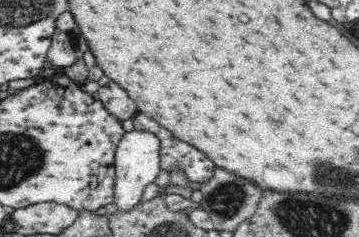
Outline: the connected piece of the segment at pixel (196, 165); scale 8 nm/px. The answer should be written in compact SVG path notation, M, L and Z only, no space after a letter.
M140 110L131 117L134 131L153 133L159 144L159 167L171 173L173 169L185 173L185 177L195 183L195 187L205 183L216 168L213 160L189 143L177 139L169 130L157 124L151 116Z

